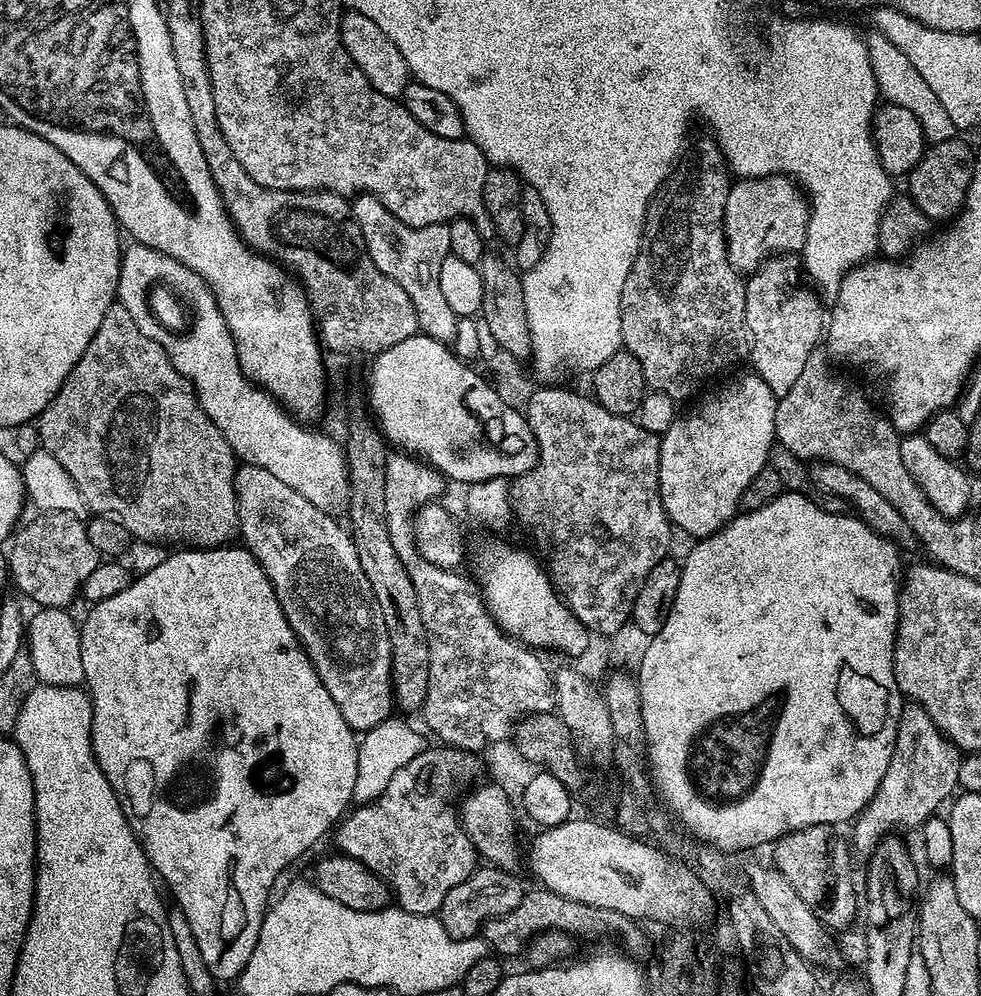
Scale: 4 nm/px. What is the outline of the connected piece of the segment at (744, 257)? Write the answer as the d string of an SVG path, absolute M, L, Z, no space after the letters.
M790 176L737 179L728 189L724 215L724 240L728 243L729 262L737 272L751 274L773 256L803 253L809 211L807 195Z

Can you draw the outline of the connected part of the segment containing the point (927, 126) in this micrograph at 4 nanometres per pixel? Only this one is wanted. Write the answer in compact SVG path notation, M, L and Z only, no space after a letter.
M878 30L867 33L866 43L879 95L889 104L897 104L910 110L910 114L918 118L918 126L922 126L922 134L929 145L953 139L958 130L950 120L950 114L946 114L946 109L934 90L930 90L929 83L922 78L922 74L918 74L914 62L910 62L910 58L902 54L902 50L898 50L898 46L894 46L894 42L890 42L890 38L886 38Z

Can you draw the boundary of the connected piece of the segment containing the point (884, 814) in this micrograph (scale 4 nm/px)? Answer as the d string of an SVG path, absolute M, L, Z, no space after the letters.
M905 703L900 712L894 754L890 754L890 766L884 768L884 777L874 798L851 825L853 828L850 840L855 851L870 854L885 836L900 830L896 828L916 830L928 817L935 817L940 812L940 803L944 799L947 801L957 791L961 759L960 749L955 748L941 734L938 726L934 726L930 714L921 704Z

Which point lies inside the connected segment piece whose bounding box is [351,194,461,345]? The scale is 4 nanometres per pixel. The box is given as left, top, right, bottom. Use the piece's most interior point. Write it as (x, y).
(412, 256)

